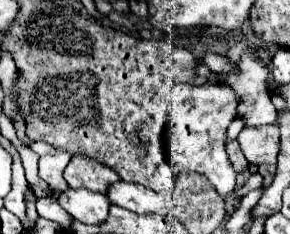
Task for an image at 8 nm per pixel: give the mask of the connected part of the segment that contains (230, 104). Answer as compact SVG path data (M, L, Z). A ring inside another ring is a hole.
M217 80L215 84L207 82L203 86L193 84L175 84L169 92L171 112L167 118L167 140L169 140L169 158L173 162L175 174L183 170L193 170L215 186L215 190L227 198L235 190L237 172L233 170L229 156L225 152L227 128L237 116L237 94L231 86Z

